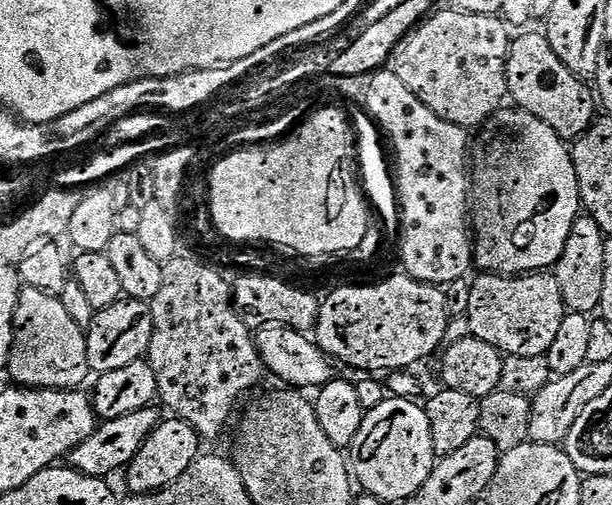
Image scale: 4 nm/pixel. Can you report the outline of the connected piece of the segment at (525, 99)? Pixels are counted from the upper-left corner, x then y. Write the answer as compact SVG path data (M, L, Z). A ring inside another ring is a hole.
M522 33L522 35L513 40L510 44L510 56L506 62L506 86L512 99L515 99L520 106L526 110L527 116L539 119L548 124L556 134L564 141L577 141L590 130L595 122L594 103L596 107L596 95L593 90L586 88L587 84L579 79L577 75L571 73L566 68L564 61L560 61L560 57L556 57L556 53L552 49L552 45L546 40L545 34L526 35L530 33Z

